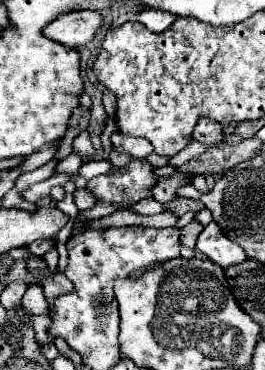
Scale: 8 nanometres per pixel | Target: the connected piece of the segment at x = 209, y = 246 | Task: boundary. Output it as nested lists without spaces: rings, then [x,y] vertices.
[[[209,223],[199,239],[197,239],[197,249],[201,253],[205,253],[213,263],[221,265],[223,269],[235,265],[235,263],[243,263],[247,259],[247,255],[241,251],[241,247],[237,243],[233,243],[231,239],[227,239],[223,235],[223,231],[219,229],[217,223]]]

